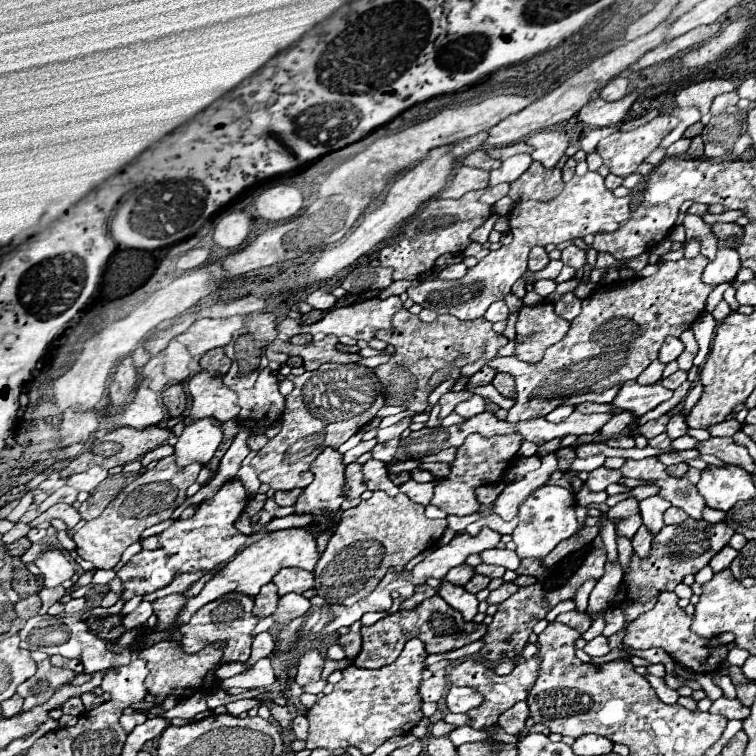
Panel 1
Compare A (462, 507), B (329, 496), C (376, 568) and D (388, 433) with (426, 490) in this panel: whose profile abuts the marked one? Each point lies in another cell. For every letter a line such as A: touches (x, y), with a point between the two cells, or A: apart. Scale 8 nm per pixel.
A: touches (433, 494)
B: apart
C: touches (412, 500)
D: apart

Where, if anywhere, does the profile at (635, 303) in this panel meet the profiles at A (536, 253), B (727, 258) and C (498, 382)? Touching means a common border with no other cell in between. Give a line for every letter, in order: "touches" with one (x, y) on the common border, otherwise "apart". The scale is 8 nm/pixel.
A: apart
B: touches (701, 276)
C: touches (514, 380)

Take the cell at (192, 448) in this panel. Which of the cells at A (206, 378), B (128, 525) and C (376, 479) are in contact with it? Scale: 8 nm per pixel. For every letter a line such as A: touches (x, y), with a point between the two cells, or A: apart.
A: touches (201, 418)
B: touches (186, 465)
C: apart

